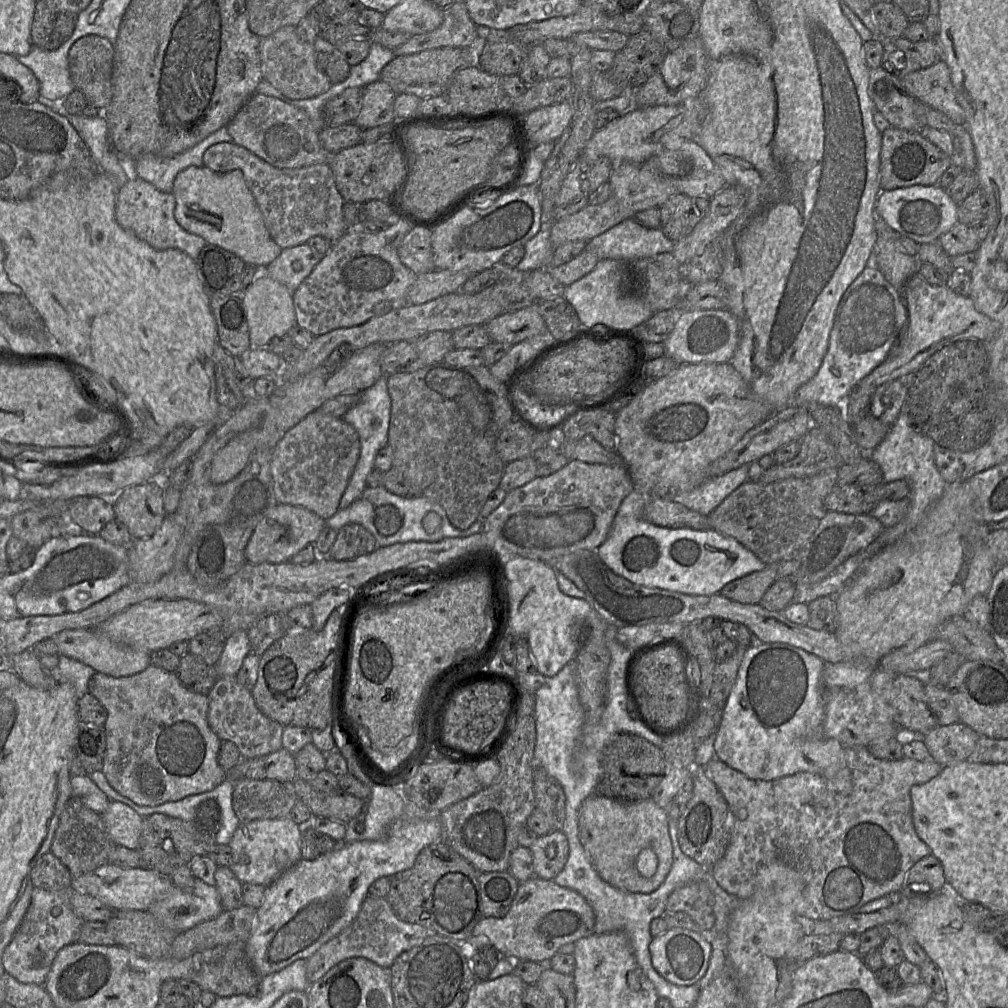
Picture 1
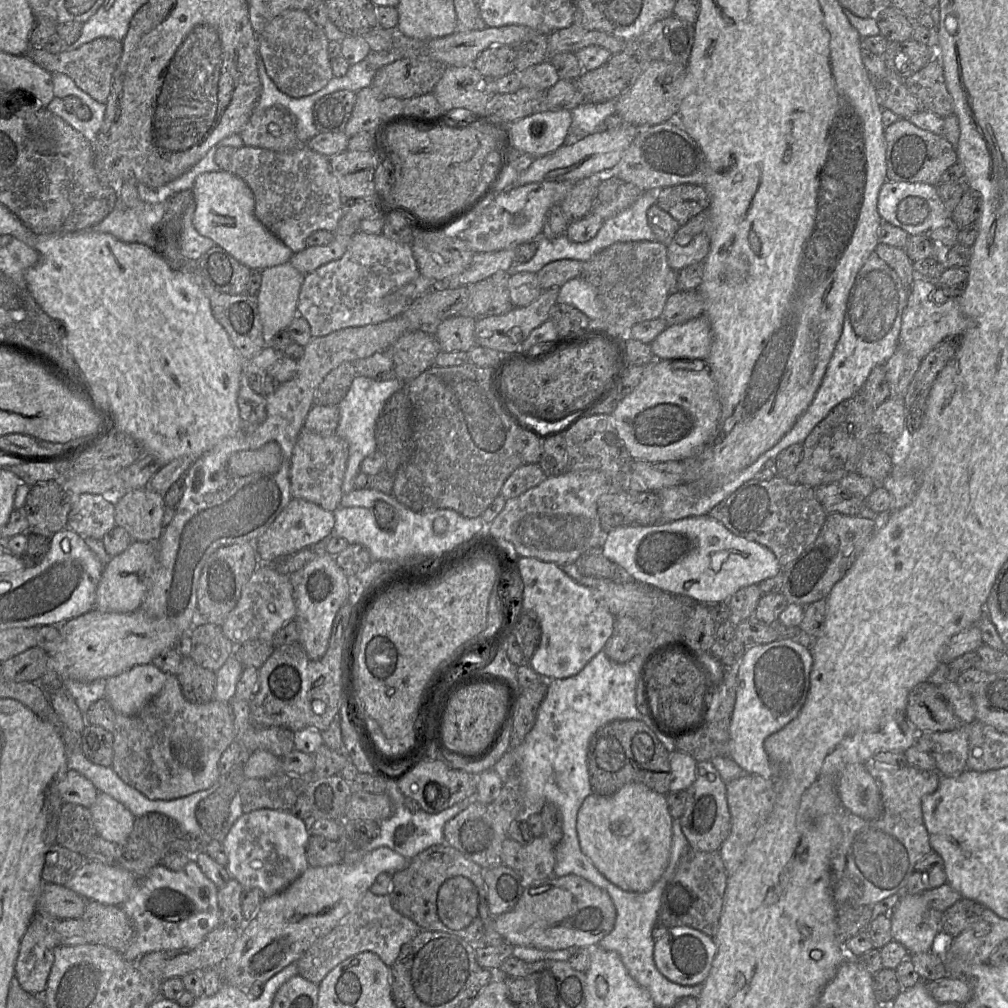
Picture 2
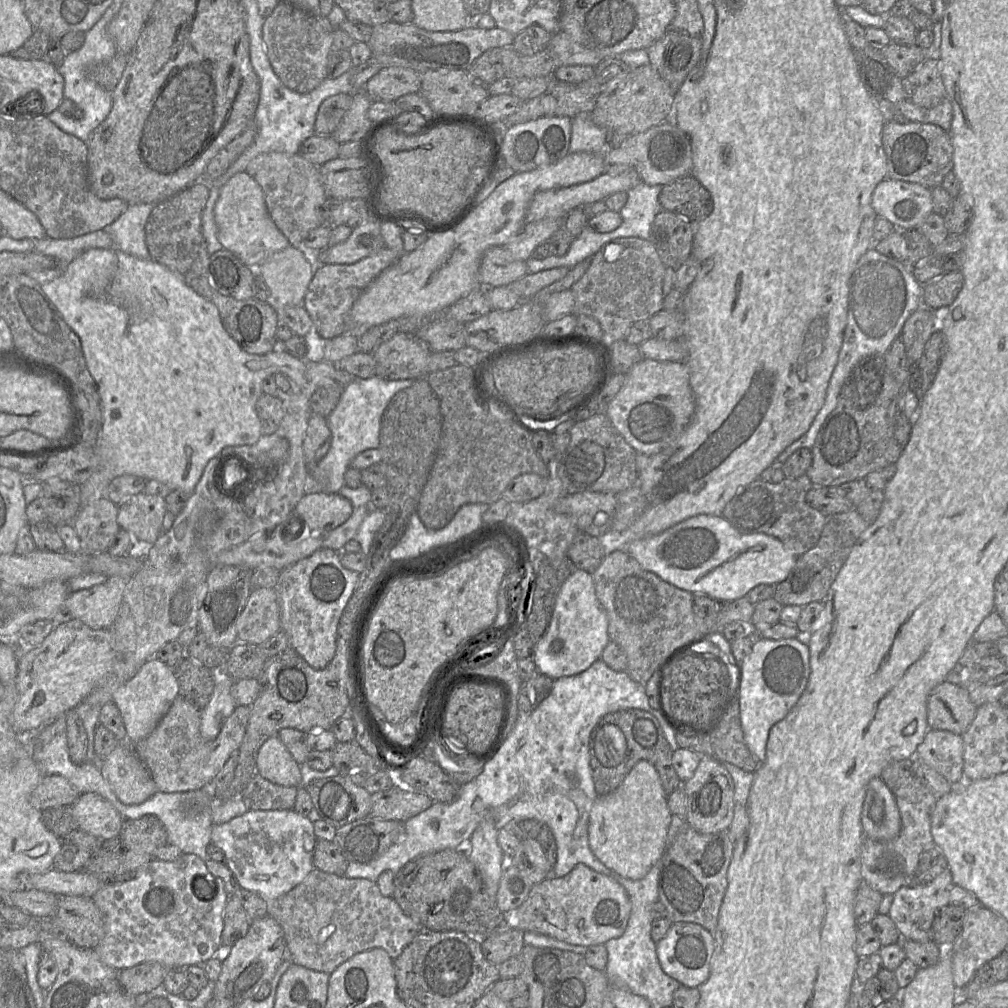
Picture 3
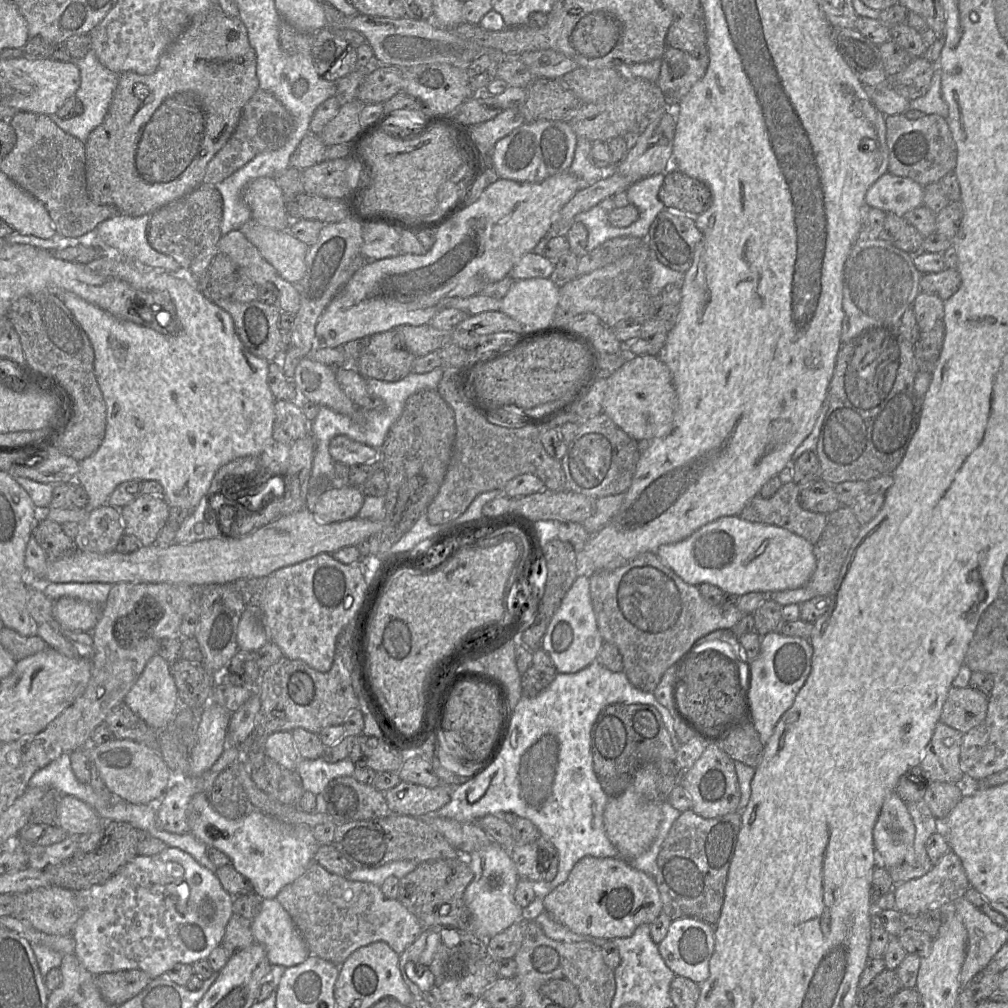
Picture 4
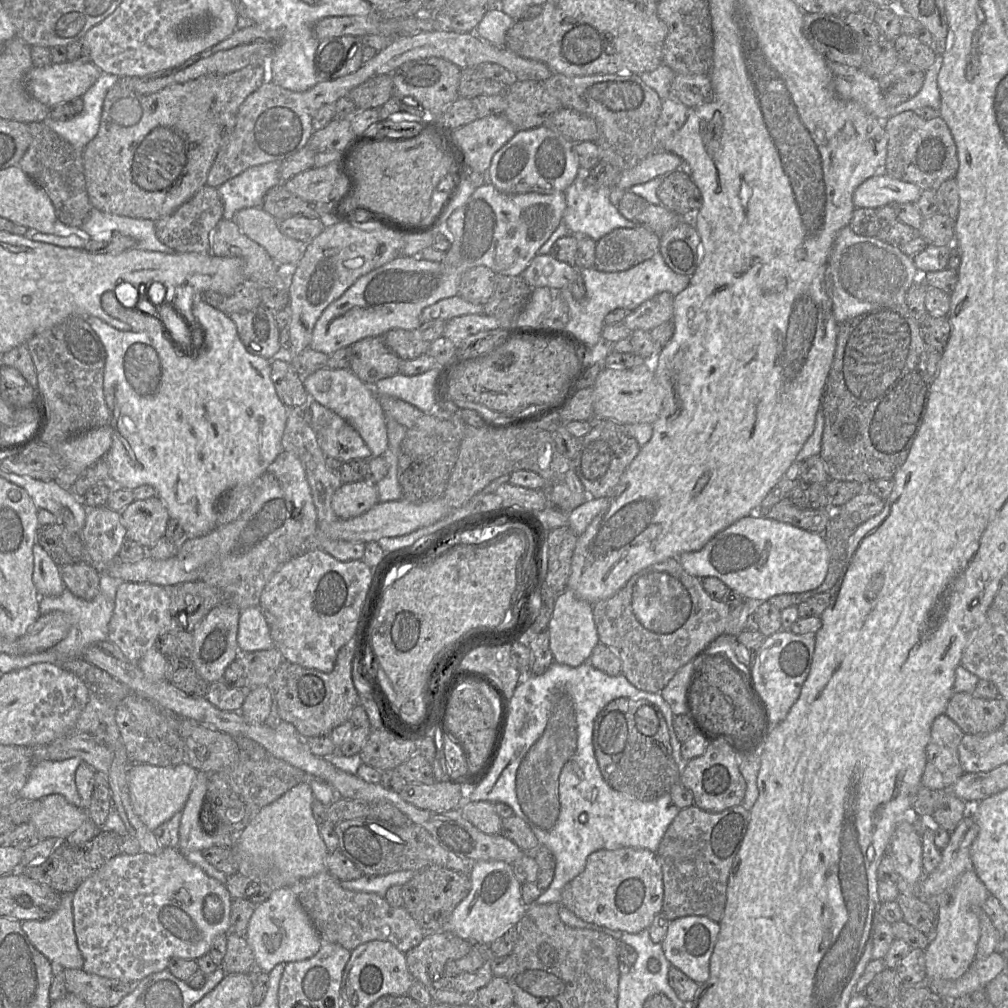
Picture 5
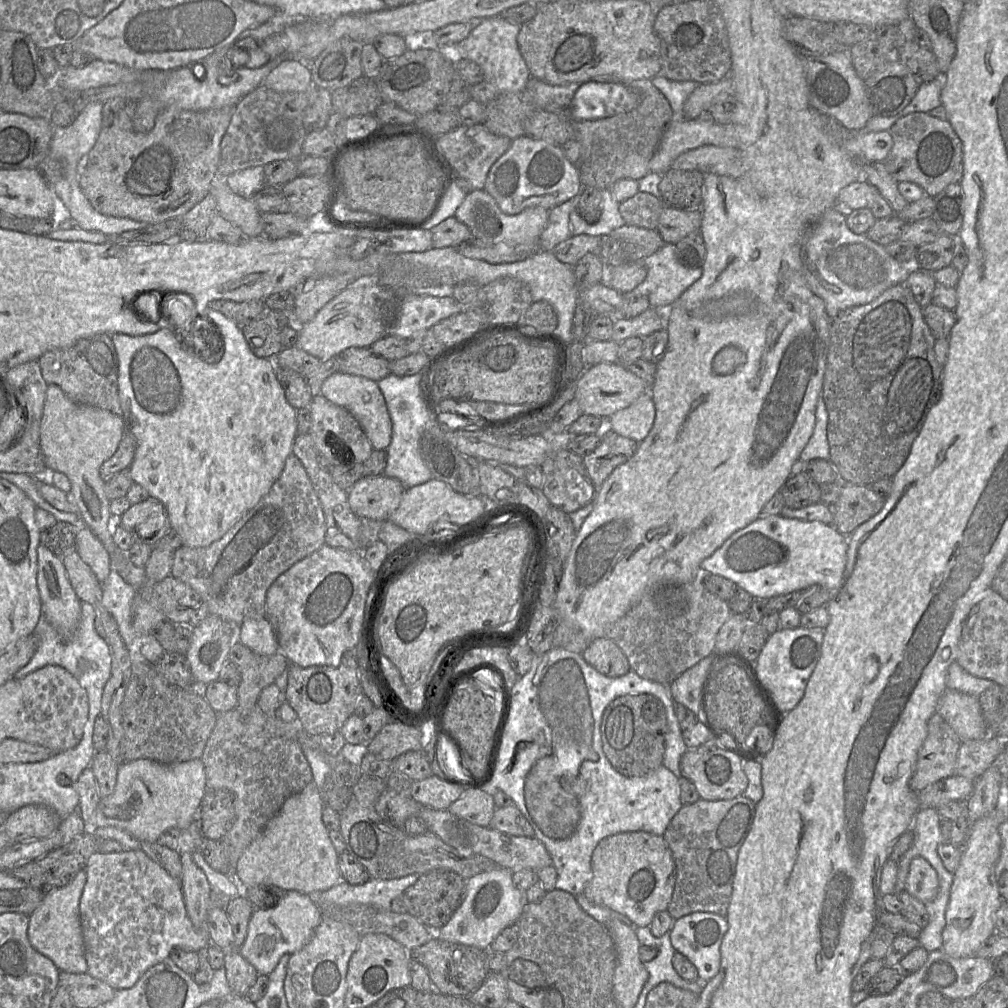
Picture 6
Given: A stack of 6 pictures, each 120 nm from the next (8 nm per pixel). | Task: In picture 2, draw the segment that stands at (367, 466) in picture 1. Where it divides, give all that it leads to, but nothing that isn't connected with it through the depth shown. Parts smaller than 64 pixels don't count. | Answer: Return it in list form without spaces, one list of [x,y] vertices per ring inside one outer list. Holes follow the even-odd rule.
[[[355,376],[345,398],[338,405],[340,420],[335,434],[345,440],[349,447],[349,456],[342,483],[343,494],[354,490],[354,479],[360,472],[362,461],[377,451],[375,426],[385,402],[396,392],[405,389],[405,382],[398,378],[377,381],[364,376]]]

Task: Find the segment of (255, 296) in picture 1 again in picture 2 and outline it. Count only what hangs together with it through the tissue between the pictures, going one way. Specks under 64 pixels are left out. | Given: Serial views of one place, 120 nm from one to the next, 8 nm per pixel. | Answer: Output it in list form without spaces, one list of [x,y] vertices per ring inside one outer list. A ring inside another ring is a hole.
[[[289,262],[261,271],[262,282],[256,297],[263,339],[271,345],[275,334],[286,329],[298,315],[298,298],[304,275]]]

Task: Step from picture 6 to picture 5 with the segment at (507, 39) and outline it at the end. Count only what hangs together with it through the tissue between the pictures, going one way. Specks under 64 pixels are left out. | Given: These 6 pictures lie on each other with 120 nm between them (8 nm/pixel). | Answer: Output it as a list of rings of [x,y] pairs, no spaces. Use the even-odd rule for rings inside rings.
[[[493,6],[487,8],[474,33],[496,47],[505,48],[506,33],[514,22],[515,20],[498,6]]]

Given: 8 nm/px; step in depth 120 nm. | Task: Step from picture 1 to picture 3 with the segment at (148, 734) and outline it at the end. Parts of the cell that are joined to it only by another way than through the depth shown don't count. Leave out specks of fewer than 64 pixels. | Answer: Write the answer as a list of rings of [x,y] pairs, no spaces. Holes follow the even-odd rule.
[[[179,694],[157,727],[147,737],[127,743],[149,770],[158,792],[184,793],[202,788],[220,772],[230,756],[238,750],[249,721],[251,706],[236,706],[225,720],[218,736],[206,741],[200,735],[201,710]]]

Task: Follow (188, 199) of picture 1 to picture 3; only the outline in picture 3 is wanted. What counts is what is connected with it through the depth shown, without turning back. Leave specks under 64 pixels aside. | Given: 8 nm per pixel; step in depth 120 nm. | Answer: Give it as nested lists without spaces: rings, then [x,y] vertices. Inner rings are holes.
[[[246,172],[235,174],[221,187],[214,207],[214,219],[222,247],[248,267],[257,268],[271,254],[290,245],[268,213],[261,186]]]

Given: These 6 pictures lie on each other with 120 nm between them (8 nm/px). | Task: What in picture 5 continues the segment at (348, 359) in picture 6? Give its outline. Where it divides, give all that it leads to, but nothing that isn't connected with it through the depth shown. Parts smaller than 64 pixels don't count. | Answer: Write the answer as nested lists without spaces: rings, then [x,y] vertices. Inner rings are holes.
[[[366,337],[351,347],[349,369],[370,387],[400,370],[401,359],[386,345],[383,337]]]

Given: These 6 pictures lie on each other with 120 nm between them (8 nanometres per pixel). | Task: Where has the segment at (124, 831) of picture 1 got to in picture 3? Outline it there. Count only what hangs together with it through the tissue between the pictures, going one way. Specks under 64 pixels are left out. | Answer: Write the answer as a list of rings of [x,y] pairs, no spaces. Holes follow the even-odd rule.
[[[81,793],[71,809],[78,829],[98,840],[113,838],[122,828],[123,817],[109,801],[96,793]]]

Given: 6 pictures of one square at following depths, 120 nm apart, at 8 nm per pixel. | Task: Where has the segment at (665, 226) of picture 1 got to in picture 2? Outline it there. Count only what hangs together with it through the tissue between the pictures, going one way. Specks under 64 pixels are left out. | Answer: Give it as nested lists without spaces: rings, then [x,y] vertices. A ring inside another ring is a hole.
[[[679,184],[658,190],[656,204],[681,226],[701,212],[707,211],[710,202],[704,186]]]

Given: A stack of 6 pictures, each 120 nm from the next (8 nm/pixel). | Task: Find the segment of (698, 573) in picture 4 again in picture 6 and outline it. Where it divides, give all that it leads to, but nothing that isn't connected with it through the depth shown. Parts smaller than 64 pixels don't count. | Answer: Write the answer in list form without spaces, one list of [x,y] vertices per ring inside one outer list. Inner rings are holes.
[[[761,515],[734,532],[701,564],[702,573],[720,575],[750,593],[754,599],[772,597],[811,586],[835,593],[846,567],[848,537],[832,524],[781,515]]]

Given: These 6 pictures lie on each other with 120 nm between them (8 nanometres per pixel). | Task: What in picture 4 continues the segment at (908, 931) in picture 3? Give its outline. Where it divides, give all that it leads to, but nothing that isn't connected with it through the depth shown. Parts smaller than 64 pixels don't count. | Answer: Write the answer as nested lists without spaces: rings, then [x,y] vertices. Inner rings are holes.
[[[949,850],[923,876],[894,885],[895,908],[901,915],[917,915],[930,908],[942,908],[953,905],[953,902],[964,896],[970,888],[965,869],[960,858]]]

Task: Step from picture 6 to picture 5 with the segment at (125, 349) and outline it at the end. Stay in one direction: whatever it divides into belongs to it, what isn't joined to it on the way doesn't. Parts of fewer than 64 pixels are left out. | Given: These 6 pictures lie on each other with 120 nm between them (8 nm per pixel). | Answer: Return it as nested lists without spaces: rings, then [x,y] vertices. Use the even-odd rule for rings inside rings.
[[[113,291],[108,292],[103,295],[103,297],[101,299],[101,305],[104,307],[106,312],[108,312],[109,314],[113,315],[114,317],[116,317],[124,322],[128,322],[132,326],[131,331],[120,331],[120,330],[112,327],[111,325],[107,324],[100,318],[93,317],[93,316],[89,316],[89,317],[85,318],[86,321],[92,327],[92,329],[99,336],[99,338],[100,338],[101,342],[103,343],[104,348],[106,350],[106,364],[105,364],[105,370],[104,370],[103,389],[104,389],[105,400],[106,400],[107,406],[108,406],[110,414],[111,414],[111,421],[110,421],[109,425],[111,426],[111,428],[113,430],[113,434],[112,434],[111,448],[105,454],[105,456],[102,457],[101,459],[104,459],[109,466],[109,482],[114,487],[121,487],[121,488],[125,488],[125,489],[129,489],[129,490],[133,490],[133,489],[135,489],[139,486],[142,486],[142,485],[151,485],[152,487],[154,487],[157,490],[158,497],[165,503],[165,506],[169,512],[170,518],[176,519],[181,523],[181,525],[183,526],[183,528],[186,532],[186,537],[192,537],[192,538],[202,537],[202,536],[208,534],[209,532],[213,531],[217,527],[217,519],[218,519],[219,514],[222,511],[223,500],[227,496],[226,494],[237,486],[252,486],[254,483],[256,483],[257,480],[266,472],[269,465],[276,459],[276,457],[283,450],[282,446],[281,446],[281,439],[282,439],[282,435],[283,435],[285,425],[286,425],[288,408],[279,399],[279,397],[276,393],[275,387],[273,385],[273,382],[271,380],[271,360],[267,360],[263,357],[249,353],[246,350],[242,341],[240,340],[238,332],[237,332],[236,324],[232,321],[232,319],[225,313],[213,308],[212,306],[210,306],[207,303],[205,303],[204,301],[202,301],[201,296],[195,297],[193,306],[192,306],[192,313],[193,313],[194,317],[196,318],[196,322],[194,322],[195,328],[189,322],[187,322],[184,318],[182,318],[183,322],[186,324],[187,329],[189,330],[190,333],[192,333],[191,340],[194,341],[194,345],[192,343],[190,348],[186,348],[184,346],[174,344],[173,342],[178,342],[178,341],[174,340],[171,334],[167,334],[167,332],[164,333],[165,326],[163,326],[164,322],[161,320],[162,314],[159,314],[160,317],[146,316],[140,310],[138,310],[136,306],[133,308],[124,307],[117,300],[115,293]]]

